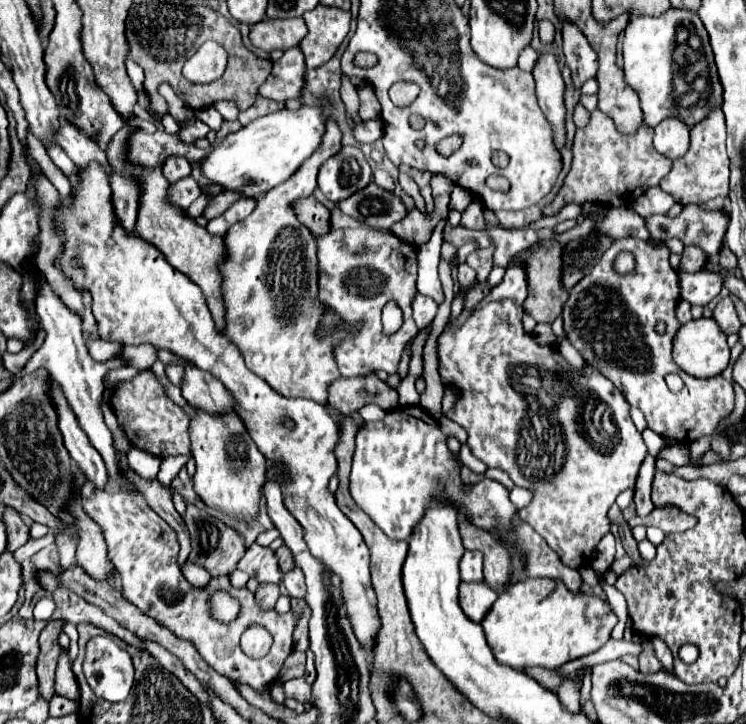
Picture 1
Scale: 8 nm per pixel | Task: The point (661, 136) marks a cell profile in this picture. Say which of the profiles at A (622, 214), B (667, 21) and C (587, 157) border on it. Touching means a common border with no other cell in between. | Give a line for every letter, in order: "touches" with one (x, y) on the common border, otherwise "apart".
A: apart
B: touches (673, 116)
C: touches (657, 150)

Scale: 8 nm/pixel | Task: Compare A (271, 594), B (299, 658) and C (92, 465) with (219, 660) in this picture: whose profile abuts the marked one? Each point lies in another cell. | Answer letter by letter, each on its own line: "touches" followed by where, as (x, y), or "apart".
A: touches (259, 606)
B: touches (282, 663)
C: touches (95, 486)

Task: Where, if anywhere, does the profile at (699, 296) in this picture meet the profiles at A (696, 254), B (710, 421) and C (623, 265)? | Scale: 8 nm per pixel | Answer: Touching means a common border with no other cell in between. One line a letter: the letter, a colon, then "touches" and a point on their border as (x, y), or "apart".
A: touches (692, 271)
B: touches (678, 286)
C: apart

